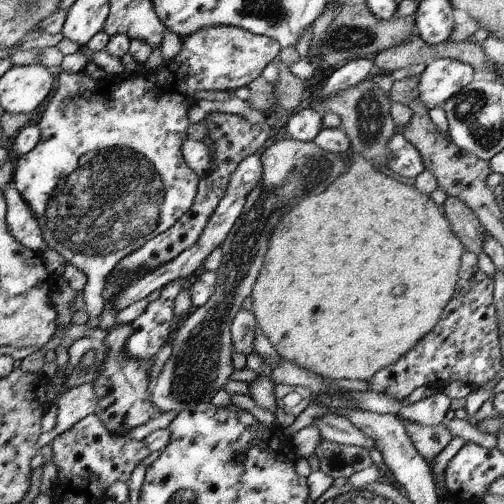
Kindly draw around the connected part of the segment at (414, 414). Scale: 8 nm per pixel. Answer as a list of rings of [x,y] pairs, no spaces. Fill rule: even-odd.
[[[442,392],[432,394],[432,396],[428,396],[428,398],[424,398],[415,404],[404,406],[396,416],[400,420],[412,420],[416,424],[437,426],[442,423],[446,413],[450,410],[451,401]]]

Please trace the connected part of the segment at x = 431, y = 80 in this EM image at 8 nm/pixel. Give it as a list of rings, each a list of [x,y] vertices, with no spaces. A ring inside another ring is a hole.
[[[449,57],[434,60],[425,66],[420,75],[420,100],[430,110],[444,104],[475,78],[474,68],[470,64]]]

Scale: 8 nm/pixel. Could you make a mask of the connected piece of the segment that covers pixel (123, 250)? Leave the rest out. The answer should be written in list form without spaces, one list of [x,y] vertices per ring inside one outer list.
[[[208,26],[208,28],[200,28],[200,31],[192,32],[191,36],[180,36],[181,51],[173,58],[165,60],[163,58],[159,67],[154,70],[146,71],[145,68],[142,74],[108,76],[108,80],[96,80],[90,78],[85,71],[71,73],[64,70],[59,70],[57,74],[60,76],[58,80],[58,88],[56,94],[48,104],[46,111],[40,116],[40,121],[36,126],[40,130],[40,140],[30,150],[28,154],[21,157],[16,157],[14,161],[12,186],[20,192],[20,196],[24,198],[24,202],[34,208],[34,214],[38,216],[42,228],[42,238],[46,240],[48,249],[56,250],[56,252],[64,257],[65,260],[70,260],[70,264],[78,268],[86,274],[88,282],[82,294],[84,295],[85,306],[87,307],[88,328],[100,328],[100,316],[104,312],[104,289],[107,283],[107,276],[111,275],[115,267],[124,259],[139,251],[144,244],[151,242],[156,236],[163,234],[168,228],[176,225],[183,214],[190,211],[195,204],[195,196],[198,194],[198,176],[186,166],[184,158],[182,158],[182,150],[180,144],[186,138],[186,128],[188,128],[188,108],[194,104],[192,98],[198,90],[220,90],[232,91],[237,88],[246,87],[254,79],[260,77],[264,68],[272,62],[273,59],[279,57],[282,47],[278,41],[272,40],[271,37],[265,35],[256,35],[249,32],[247,29],[242,29],[236,26]]]

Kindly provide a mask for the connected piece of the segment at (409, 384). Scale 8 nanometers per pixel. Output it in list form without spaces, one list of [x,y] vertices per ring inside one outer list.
[[[466,251],[466,254],[462,256],[459,276],[456,291],[446,306],[445,314],[436,324],[436,328],[432,328],[426,336],[420,338],[420,342],[416,342],[416,348],[408,350],[408,354],[404,354],[400,360],[396,360],[396,364],[386,366],[386,368],[376,372],[371,379],[368,379],[371,392],[386,394],[386,396],[403,400],[410,396],[416,388],[431,384],[463,382],[471,388],[482,388],[503,368],[498,332],[499,320],[493,302],[495,280],[480,270],[477,256],[469,251]]]

